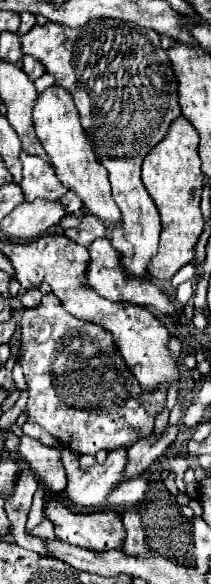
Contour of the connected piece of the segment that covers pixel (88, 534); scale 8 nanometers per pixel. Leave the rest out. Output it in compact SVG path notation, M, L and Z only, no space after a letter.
M48 498L46 506L44 506L44 518L54 524L54 534L58 540L88 548L88 550L96 550L96 552L120 550L124 544L124 538L126 538L126 530L122 526L122 516L110 508L82 514L82 512L74 512L74 510L66 508L64 504L58 504L56 498Z

